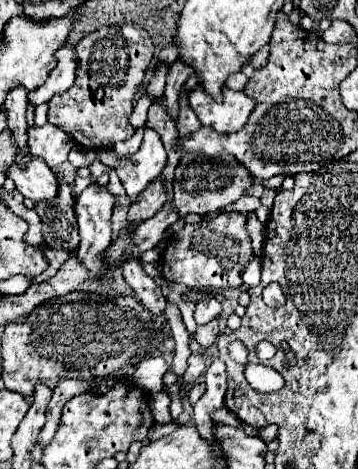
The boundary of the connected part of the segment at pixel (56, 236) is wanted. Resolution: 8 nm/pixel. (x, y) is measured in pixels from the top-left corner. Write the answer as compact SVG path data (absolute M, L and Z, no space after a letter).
M42 201L36 205L36 213L40 215L44 225L42 235L46 245L50 249L64 249L70 251L70 255L74 255L72 251L76 251L80 243L74 211L48 211L48 201Z

